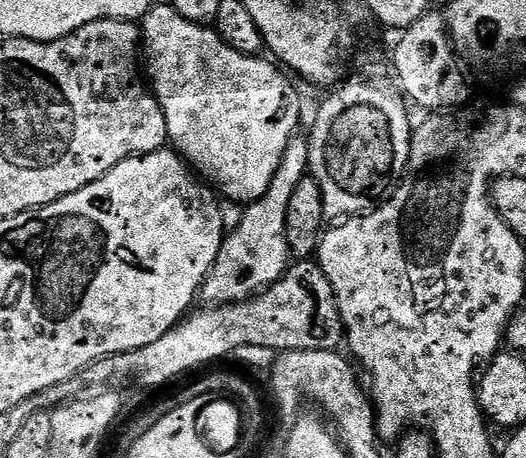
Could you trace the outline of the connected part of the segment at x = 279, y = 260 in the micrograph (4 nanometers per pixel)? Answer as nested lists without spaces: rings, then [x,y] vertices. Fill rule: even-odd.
[[[301,135],[294,136],[283,155],[279,171],[275,171],[275,179],[271,179],[271,187],[267,187],[265,195],[244,210],[239,227],[235,227],[221,242],[221,250],[213,269],[205,277],[205,284],[201,287],[202,298],[206,297],[209,303],[246,301],[264,289],[270,289],[277,280],[285,276],[291,264],[285,230],[287,203],[291,203],[291,195],[294,194],[295,187],[299,187],[299,179],[307,175],[308,168],[308,140]]]

